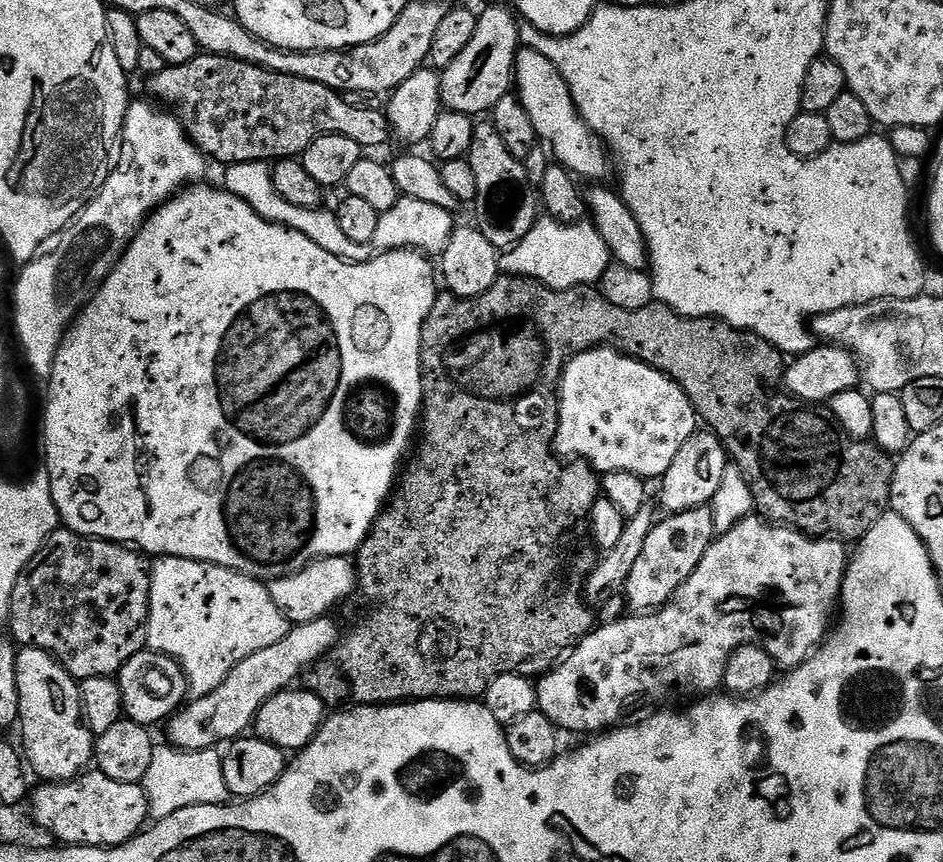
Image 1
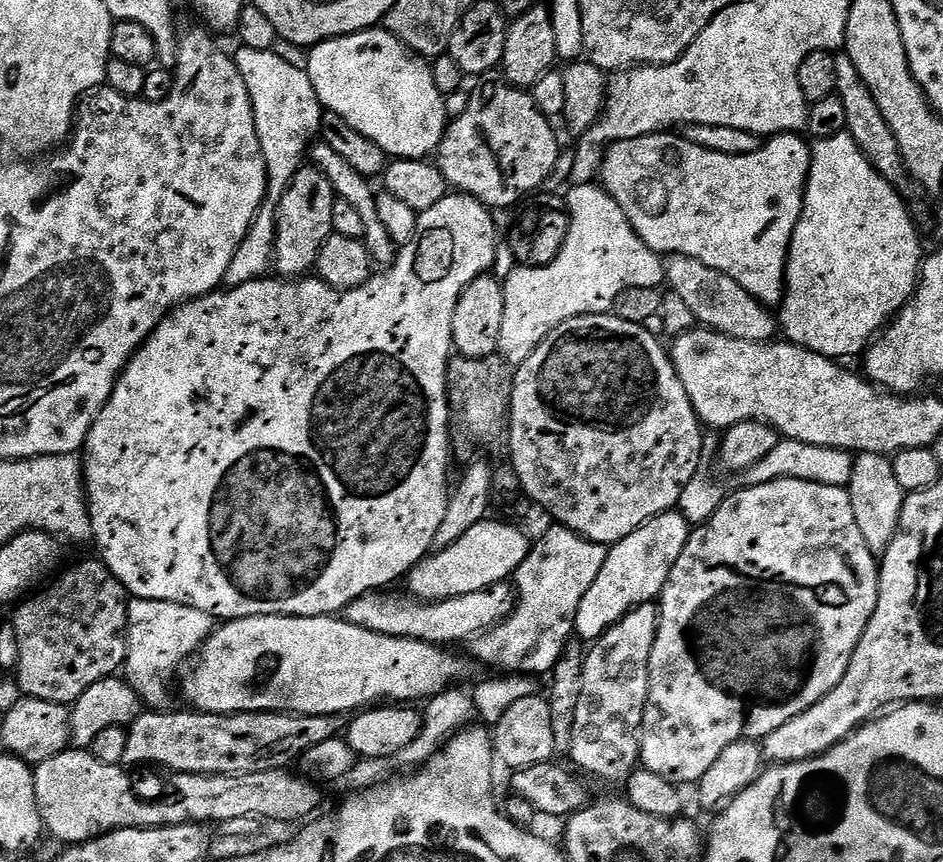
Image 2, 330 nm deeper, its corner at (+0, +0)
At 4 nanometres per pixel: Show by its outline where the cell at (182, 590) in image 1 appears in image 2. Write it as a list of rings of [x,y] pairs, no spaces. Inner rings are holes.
[[[129,599],[126,609],[126,643],[128,652],[124,656],[123,675],[128,684],[149,709],[160,710],[168,700],[167,676],[183,662],[184,659],[195,657],[201,651],[202,645],[214,631],[213,617],[206,615],[202,610],[196,610],[178,602],[165,600],[137,600]]]

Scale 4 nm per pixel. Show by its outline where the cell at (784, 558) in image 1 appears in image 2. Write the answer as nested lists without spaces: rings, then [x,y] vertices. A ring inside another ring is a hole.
[[[782,478],[765,484],[750,484],[741,489],[741,492],[736,492],[733,496],[732,493],[725,495],[716,513],[689,535],[686,546],[682,554],[678,554],[678,562],[674,562],[674,570],[670,570],[670,578],[658,597],[658,604],[663,612],[656,627],[654,650],[648,663],[648,700],[644,703],[644,721],[641,722],[638,733],[639,763],[646,771],[674,778],[675,783],[680,786],[695,785],[700,781],[702,774],[706,774],[706,770],[718,760],[718,754],[726,746],[743,739],[763,741],[765,736],[778,730],[778,726],[786,726],[790,718],[817,704],[842,680],[842,674],[848,669],[848,662],[860,641],[860,635],[866,630],[878,606],[878,560],[866,546],[862,530],[858,530],[858,518],[854,518],[854,506],[850,502],[847,487],[826,486],[798,478]]]

